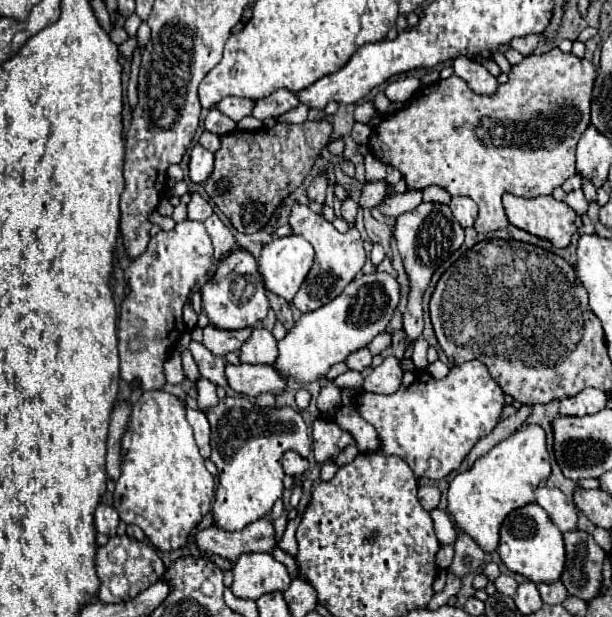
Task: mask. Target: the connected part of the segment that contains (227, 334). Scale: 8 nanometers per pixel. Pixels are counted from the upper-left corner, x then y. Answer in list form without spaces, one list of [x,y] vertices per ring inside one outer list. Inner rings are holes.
[[[214,326],[204,328],[204,340],[202,344],[214,354],[214,356],[226,356],[230,352],[240,352],[242,344],[250,338],[252,330],[242,328],[242,330],[220,330]]]

